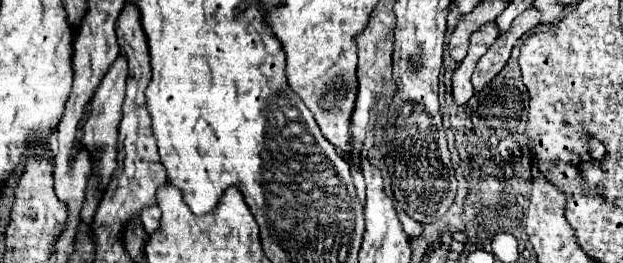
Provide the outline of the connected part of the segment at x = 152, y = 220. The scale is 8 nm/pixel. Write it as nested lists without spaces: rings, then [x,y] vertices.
[[[157,205],[145,207],[145,211],[141,213],[141,219],[143,219],[143,227],[147,233],[153,233],[159,227],[159,217],[161,217],[161,209]]]

